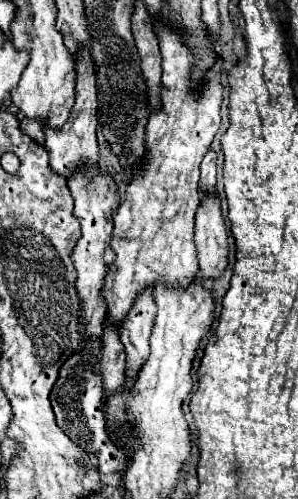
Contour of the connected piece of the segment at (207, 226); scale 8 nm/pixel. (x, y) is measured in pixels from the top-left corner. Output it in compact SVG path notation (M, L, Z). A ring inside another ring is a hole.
M205 192L197 214L195 214L195 246L197 246L197 258L199 258L199 272L203 280L215 280L223 274L227 266L227 228L221 214L221 198L217 192Z

